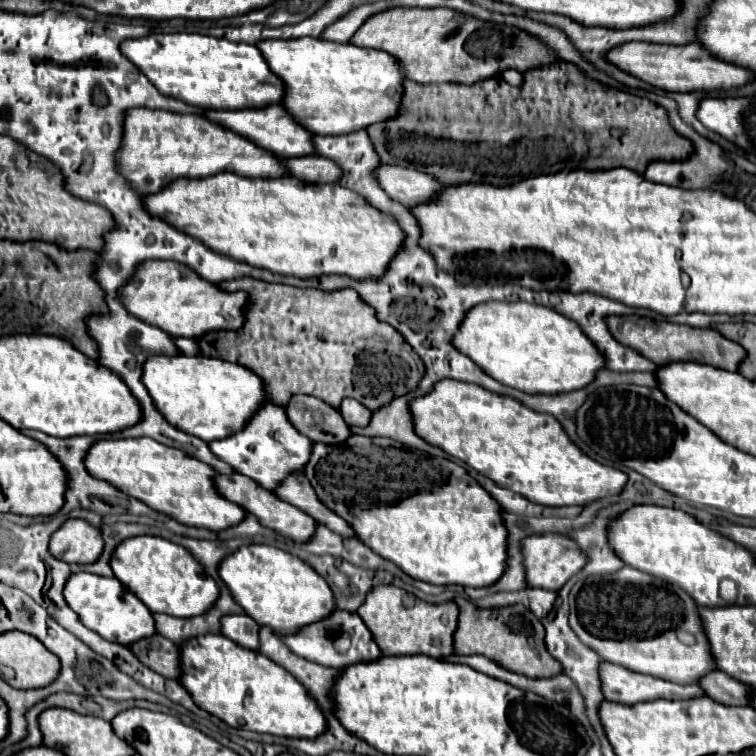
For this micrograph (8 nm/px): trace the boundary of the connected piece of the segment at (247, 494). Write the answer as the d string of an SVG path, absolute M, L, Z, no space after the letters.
M231 474L231 476L215 476L215 484L217 484L217 490L231 502L239 504L241 508L245 508L249 514L255 514L259 518L259 522L271 530L275 530L277 534L281 536L287 536L295 542L303 542L303 540L311 540L311 532L315 532L315 520L305 514L303 510L295 508L293 504L289 502L283 502L277 498L275 492L271 490L265 490L265 488L259 488L259 484L255 484L255 480L243 476L243 474Z

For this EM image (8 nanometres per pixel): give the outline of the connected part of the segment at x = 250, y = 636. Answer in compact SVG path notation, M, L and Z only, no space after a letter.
M229 614L221 622L223 636L235 640L243 648L259 650L259 624L247 614Z

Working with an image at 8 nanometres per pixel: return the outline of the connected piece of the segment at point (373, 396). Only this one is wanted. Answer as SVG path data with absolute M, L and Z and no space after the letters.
M239 278L223 282L225 290L245 290L251 296L249 308L245 312L247 322L241 330L221 330L211 332L199 338L203 356L221 358L227 362L243 364L263 378L269 400L279 406L287 406L291 396L309 394L325 400L327 404L339 408L343 398L355 398L369 410L379 410L387 406L393 398L405 396L419 386L419 380L425 376L425 366L419 360L419 354L403 340L403 336L381 322L375 316L375 310L357 296L353 288L339 292L321 292L315 288L295 288L283 284L269 284L255 278Z

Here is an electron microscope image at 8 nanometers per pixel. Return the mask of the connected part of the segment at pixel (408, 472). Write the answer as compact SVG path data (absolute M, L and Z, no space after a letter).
M353 434L343 446L315 444L305 476L319 500L351 524L357 538L379 556L397 564L407 576L437 586L457 584L485 588L495 584L507 570L509 530L497 500L453 460L429 456L391 438Z

